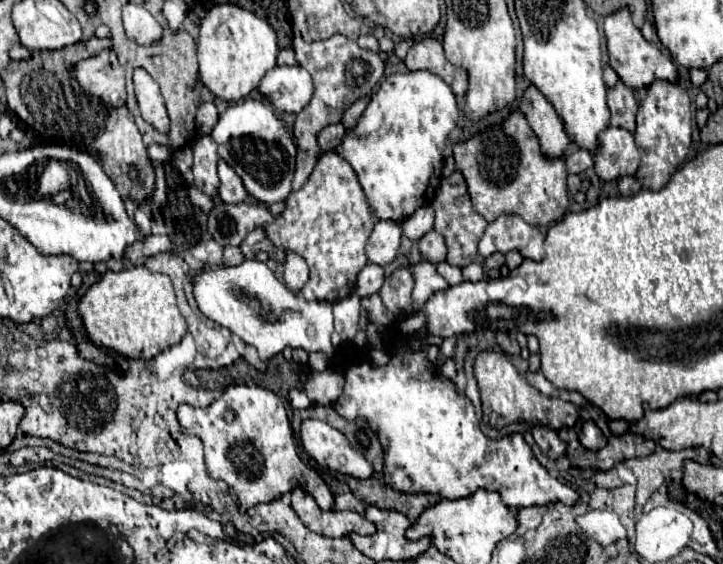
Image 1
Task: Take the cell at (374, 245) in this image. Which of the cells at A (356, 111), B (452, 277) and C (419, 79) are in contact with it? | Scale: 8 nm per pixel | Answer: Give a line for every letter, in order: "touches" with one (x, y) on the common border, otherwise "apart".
A: apart
B: apart
C: touches (391, 219)

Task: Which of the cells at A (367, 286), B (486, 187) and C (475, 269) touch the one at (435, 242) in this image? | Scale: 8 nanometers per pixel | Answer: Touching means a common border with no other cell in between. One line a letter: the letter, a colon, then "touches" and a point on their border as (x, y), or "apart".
A: apart
B: apart
C: apart

